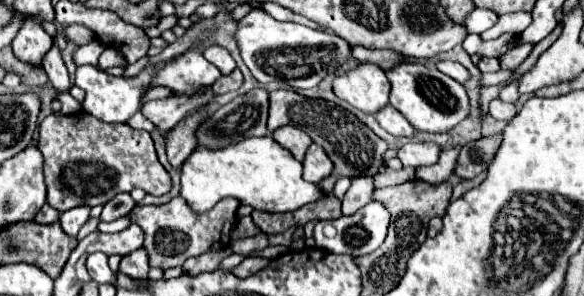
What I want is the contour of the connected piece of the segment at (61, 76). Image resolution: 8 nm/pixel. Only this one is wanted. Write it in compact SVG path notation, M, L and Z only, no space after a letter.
M52 47L48 51L48 55L42 61L42 67L44 67L50 83L54 85L54 89L58 89L58 91L70 91L70 87L72 87L70 75L68 75L64 63L62 63L62 57L60 57L58 47Z

